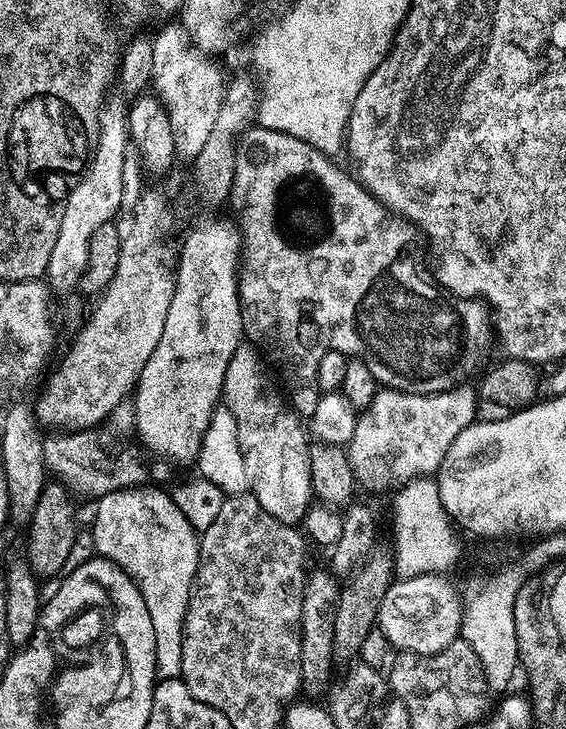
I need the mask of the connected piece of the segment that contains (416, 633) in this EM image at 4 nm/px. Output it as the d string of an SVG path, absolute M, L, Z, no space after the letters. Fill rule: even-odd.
M443 575L397 579L386 590L386 598L382 598L380 616L408 616L407 651L417 652L419 656L438 654L460 636L462 600L457 589L455 592L444 580L447 579Z

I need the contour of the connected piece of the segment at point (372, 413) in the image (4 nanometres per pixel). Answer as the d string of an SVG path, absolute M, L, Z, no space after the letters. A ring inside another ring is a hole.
M461 385L450 391L434 395L418 395L409 392L379 389L374 402L357 417L354 433L345 447L348 461L355 481L374 492L396 490L414 480L427 479L439 471L442 459L458 434L472 424L478 416L476 413L478 396L471 385Z

